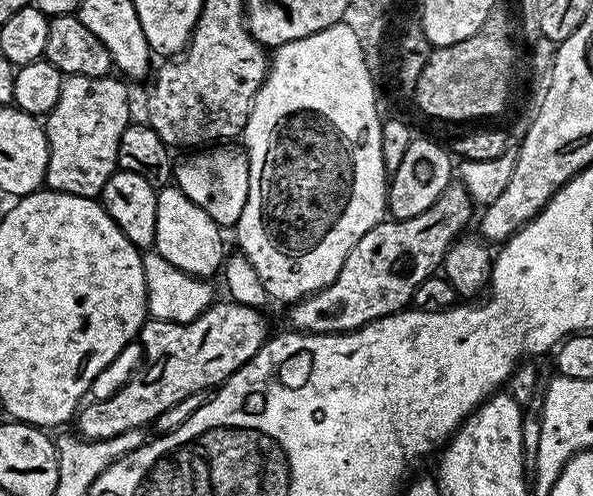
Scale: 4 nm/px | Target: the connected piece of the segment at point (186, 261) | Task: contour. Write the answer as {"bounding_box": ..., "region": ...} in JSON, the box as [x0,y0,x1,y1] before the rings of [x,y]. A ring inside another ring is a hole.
{"bounding_box":[153,185,224,280],"region":[[[167,185],[158,191],[153,250],[157,251],[160,257],[164,257],[168,265],[196,279],[209,280],[210,275],[217,276],[223,270],[224,262],[222,235],[223,228],[219,227],[204,209],[190,201],[178,186]]]}

